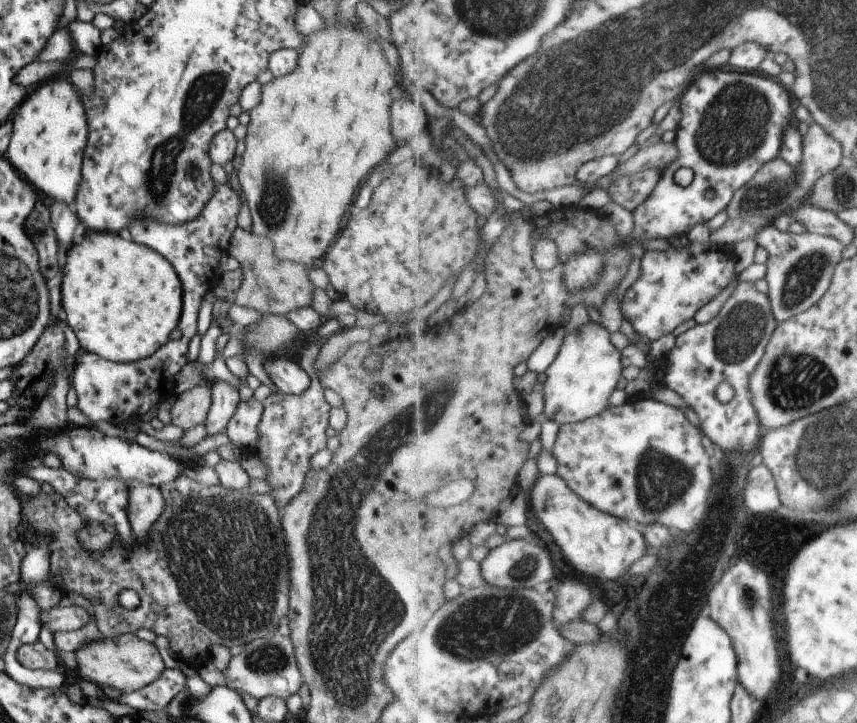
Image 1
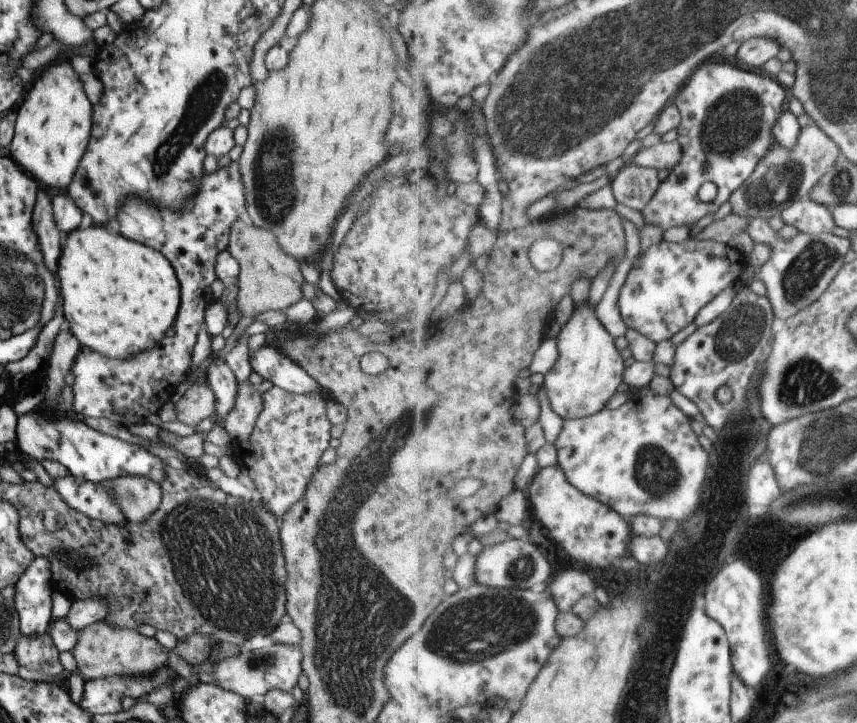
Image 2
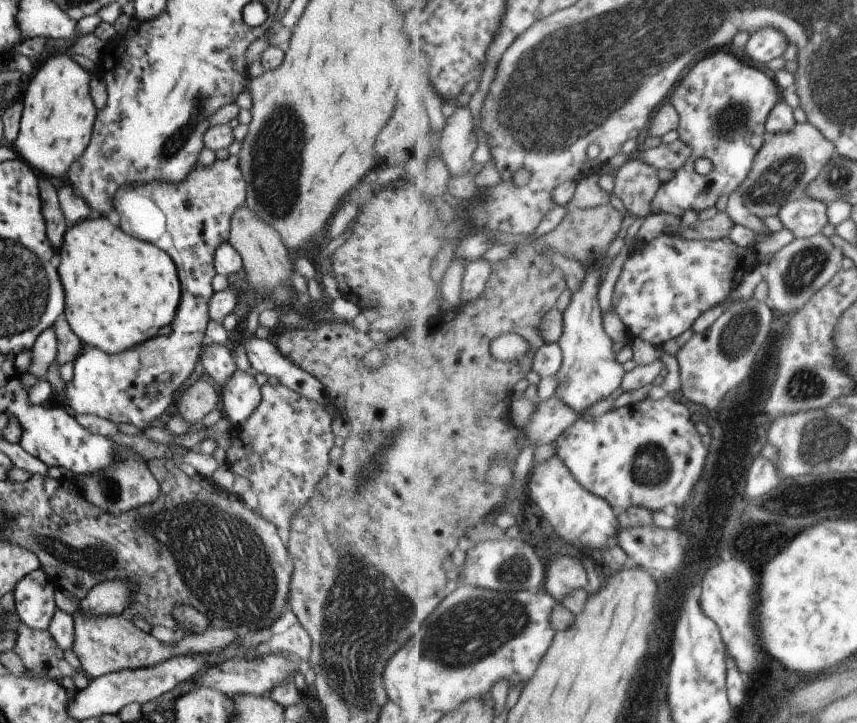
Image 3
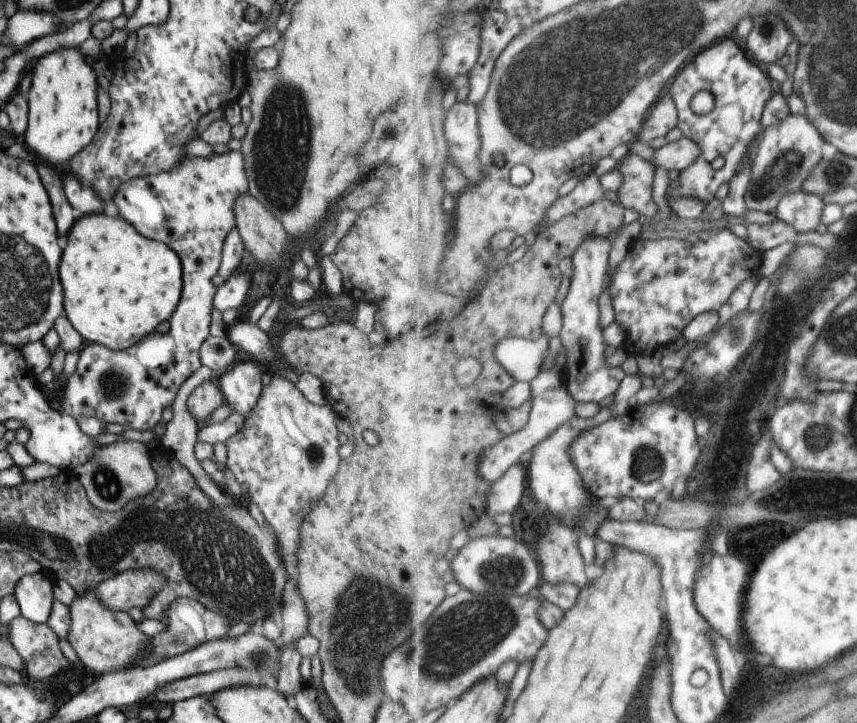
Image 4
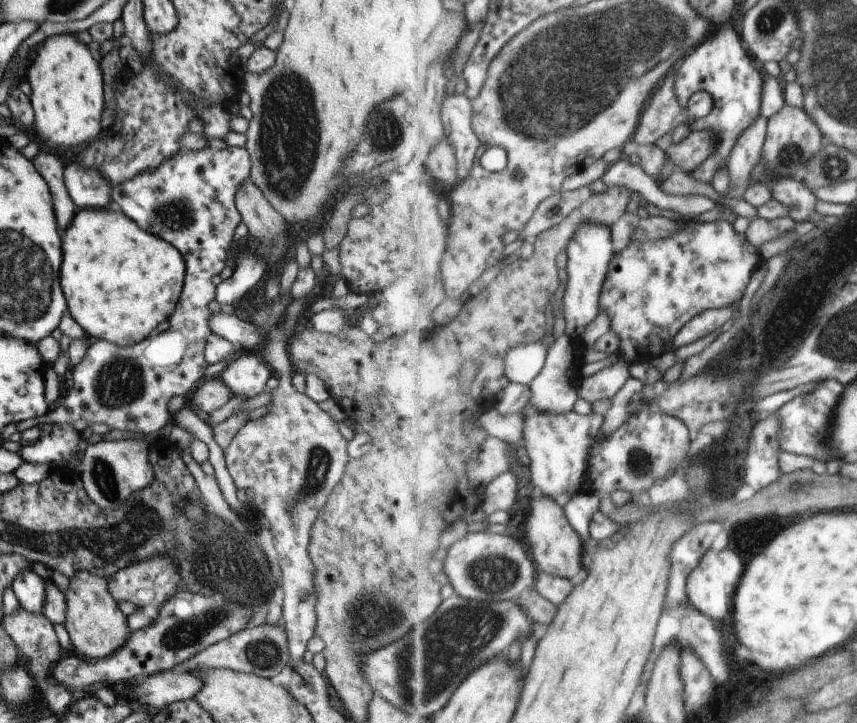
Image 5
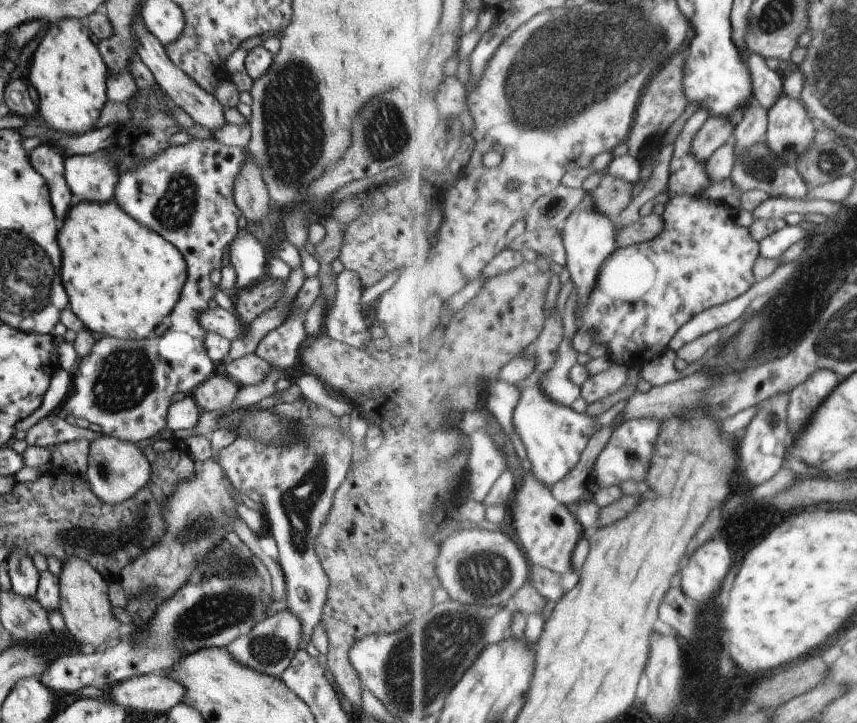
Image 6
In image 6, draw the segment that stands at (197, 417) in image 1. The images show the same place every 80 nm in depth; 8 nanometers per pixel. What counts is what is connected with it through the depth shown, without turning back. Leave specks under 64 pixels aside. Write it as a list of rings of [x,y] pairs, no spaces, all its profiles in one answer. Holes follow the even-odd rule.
[[[209,375],[189,394],[199,411],[227,409],[235,401],[238,391],[237,384],[229,377]]]

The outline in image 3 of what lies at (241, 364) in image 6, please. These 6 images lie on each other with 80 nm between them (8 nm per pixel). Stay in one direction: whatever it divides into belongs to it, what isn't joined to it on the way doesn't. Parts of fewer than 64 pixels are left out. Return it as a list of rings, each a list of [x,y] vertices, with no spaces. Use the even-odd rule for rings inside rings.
[[[236,370],[218,392],[220,410],[228,418],[233,431],[243,424],[260,401],[260,386],[250,372]]]

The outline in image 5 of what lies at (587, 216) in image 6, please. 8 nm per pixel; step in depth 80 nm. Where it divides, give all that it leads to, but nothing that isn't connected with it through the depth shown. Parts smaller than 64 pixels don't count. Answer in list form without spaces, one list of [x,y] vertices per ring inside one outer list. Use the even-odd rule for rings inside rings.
[[[601,223],[581,225],[576,230],[576,236],[569,241],[566,250],[567,262],[567,288],[563,298],[563,308],[566,318],[566,332],[574,339],[585,332],[585,328],[597,318],[600,310],[600,296],[608,277],[609,265],[616,252],[613,250],[611,227]]]

